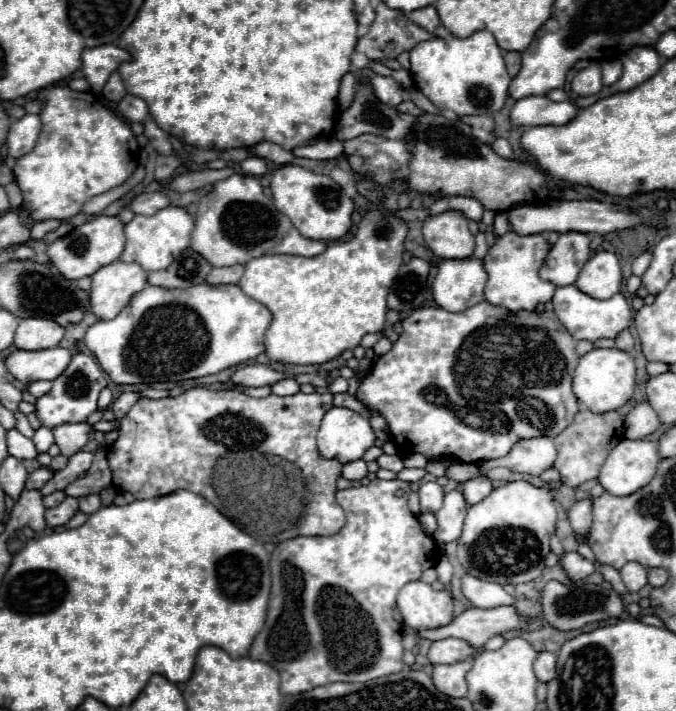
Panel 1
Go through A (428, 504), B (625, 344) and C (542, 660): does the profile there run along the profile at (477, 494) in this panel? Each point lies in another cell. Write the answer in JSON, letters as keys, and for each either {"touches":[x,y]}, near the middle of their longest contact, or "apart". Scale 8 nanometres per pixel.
{"A":"apart","B":"apart","C":"apart"}

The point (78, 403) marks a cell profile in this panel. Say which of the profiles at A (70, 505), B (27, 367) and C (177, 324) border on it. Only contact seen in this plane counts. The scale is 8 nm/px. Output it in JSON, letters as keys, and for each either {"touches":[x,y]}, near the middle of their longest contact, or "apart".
{"A":"apart","B":{"touches":[64,369]},"C":{"touches":[99,365]}}

